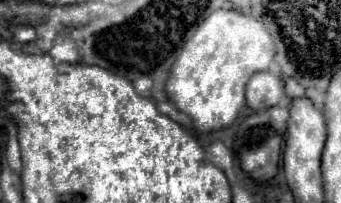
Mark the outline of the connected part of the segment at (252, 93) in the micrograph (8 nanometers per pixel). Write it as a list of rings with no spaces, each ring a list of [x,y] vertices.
[[[258,72],[246,86],[246,104],[252,110],[272,108],[284,98],[284,84],[270,72]]]

